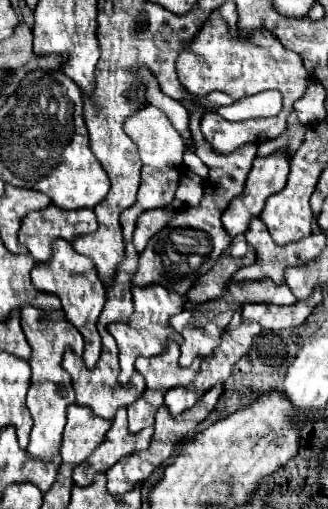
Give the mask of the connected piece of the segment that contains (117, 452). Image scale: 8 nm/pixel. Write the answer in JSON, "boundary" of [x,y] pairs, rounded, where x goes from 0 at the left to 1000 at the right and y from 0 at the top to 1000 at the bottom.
{"boundary":[[[381,802],[357,809],[345,821],[345,833],[314,864],[314,872],[271,896],[265,912],[277,916],[284,927],[326,927],[363,900],[405,892],[424,880],[424,861],[430,853],[393,853],[387,845],[387,813]]]}

